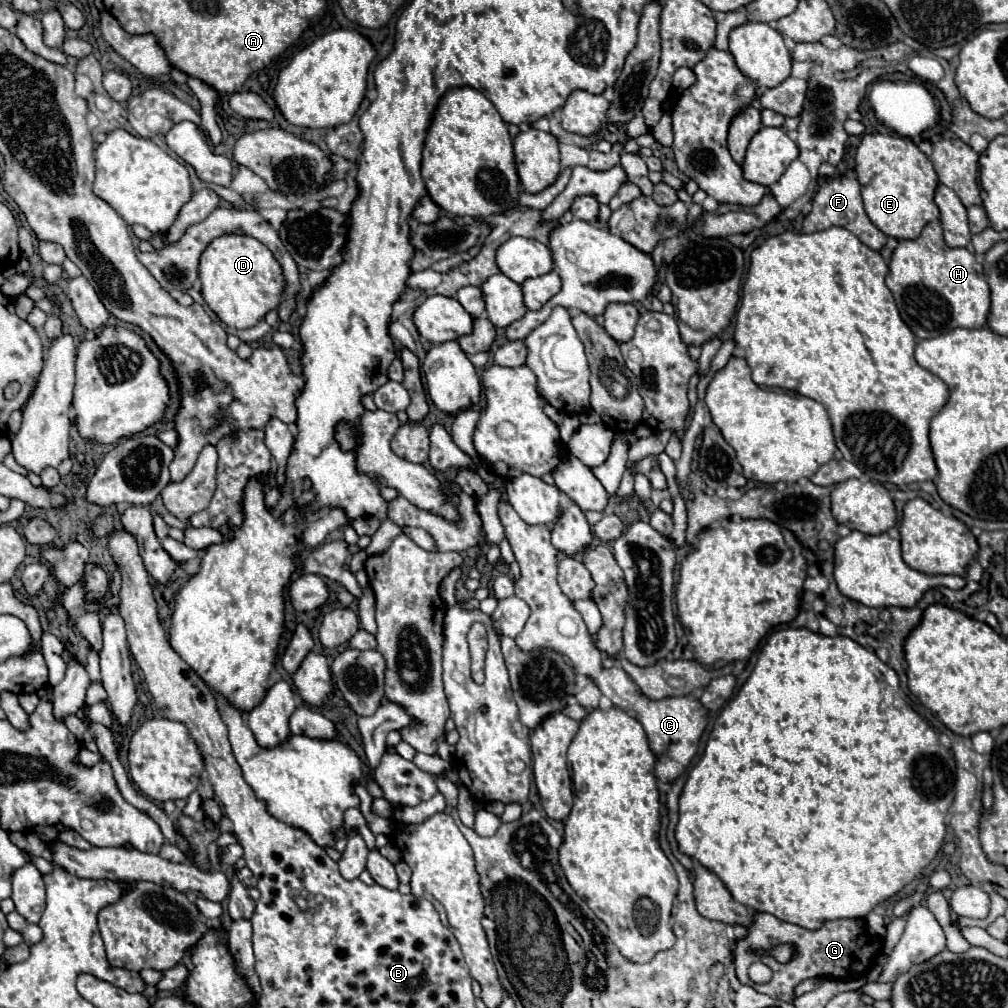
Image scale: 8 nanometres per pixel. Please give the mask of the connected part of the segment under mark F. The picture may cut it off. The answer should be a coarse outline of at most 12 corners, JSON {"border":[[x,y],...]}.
{"border":[[822,180],[808,234],[842,226],[872,250],[886,236],[864,212],[858,180]]}

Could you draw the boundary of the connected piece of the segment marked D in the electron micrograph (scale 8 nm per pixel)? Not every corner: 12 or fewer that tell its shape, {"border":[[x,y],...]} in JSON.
{"border":[[244,234],[200,256],[204,302],[252,328],[282,300],[280,264]]}

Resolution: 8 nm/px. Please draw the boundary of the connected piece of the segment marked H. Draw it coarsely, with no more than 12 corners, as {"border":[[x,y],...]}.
{"border":[[938,220],[900,240],[886,286],[916,338],[984,328],[990,288]]}

